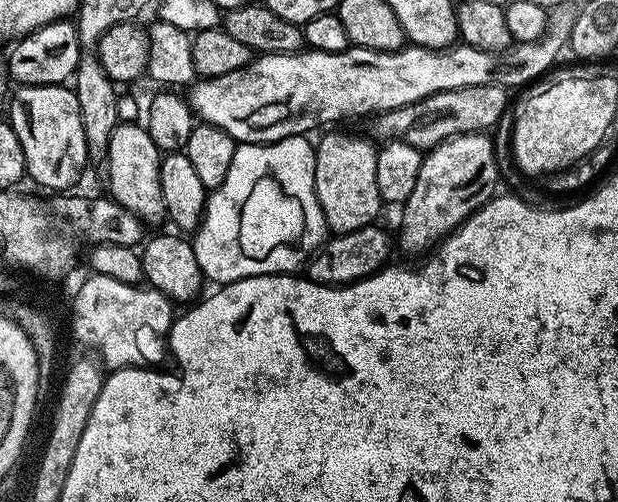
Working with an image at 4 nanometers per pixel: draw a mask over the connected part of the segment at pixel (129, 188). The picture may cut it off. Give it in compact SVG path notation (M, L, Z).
M119 123L108 141L104 166L110 178L110 191L114 202L130 210L137 219L158 223L166 219L164 193L160 193L159 149L146 132L145 126L138 123Z

